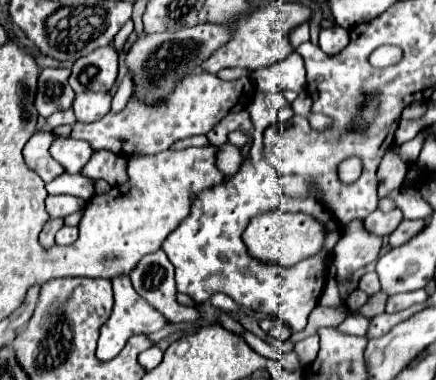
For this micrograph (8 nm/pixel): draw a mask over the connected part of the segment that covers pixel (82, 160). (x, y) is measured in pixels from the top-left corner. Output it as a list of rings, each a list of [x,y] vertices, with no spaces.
[[[58,139],[52,145],[52,157],[58,159],[58,163],[68,171],[68,173],[80,173],[88,159],[92,157],[92,147],[86,141],[76,141],[76,139]]]

